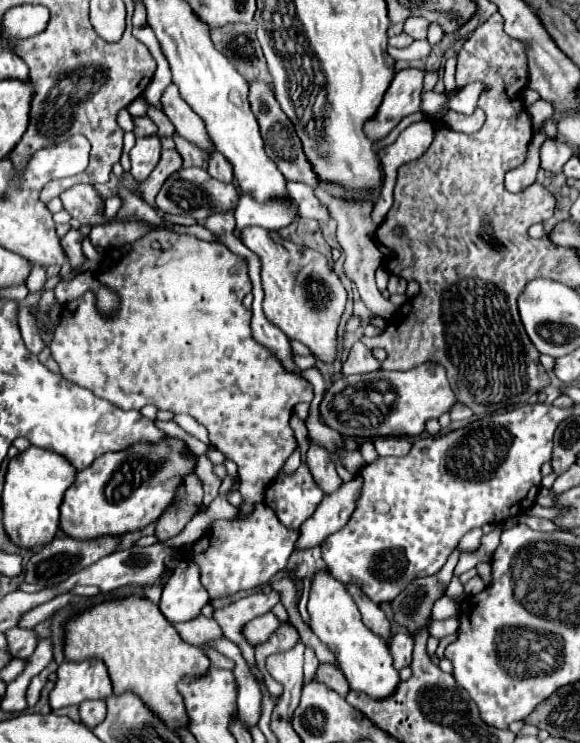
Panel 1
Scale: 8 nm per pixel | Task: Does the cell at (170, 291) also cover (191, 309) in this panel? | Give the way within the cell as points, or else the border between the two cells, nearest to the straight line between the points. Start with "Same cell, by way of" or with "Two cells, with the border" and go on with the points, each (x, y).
Same cell, by way of (185, 295)

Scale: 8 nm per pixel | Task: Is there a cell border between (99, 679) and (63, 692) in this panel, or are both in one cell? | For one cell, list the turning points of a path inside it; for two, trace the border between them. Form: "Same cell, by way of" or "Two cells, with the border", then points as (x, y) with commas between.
Same cell, by way of (91, 689), (84, 682)

